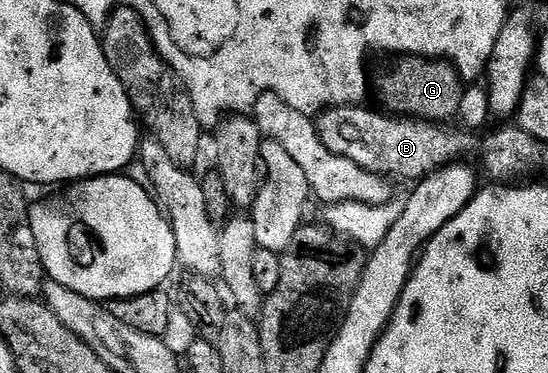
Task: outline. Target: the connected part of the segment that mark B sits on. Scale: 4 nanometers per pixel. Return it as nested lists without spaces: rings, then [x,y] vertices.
[[[360,105],[321,108],[314,117],[318,139],[322,139],[334,155],[342,155],[342,159],[350,159],[350,163],[358,163],[358,167],[388,179],[401,177],[409,183],[422,181],[445,165],[467,158],[464,156],[476,145],[471,132],[460,127],[451,129],[453,126],[448,123],[418,121],[415,117],[385,115],[364,108]]]

